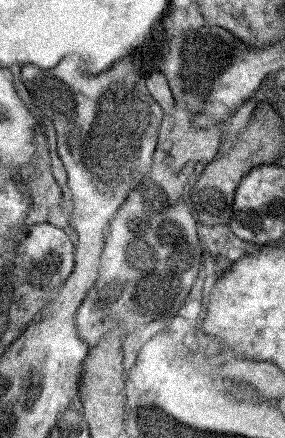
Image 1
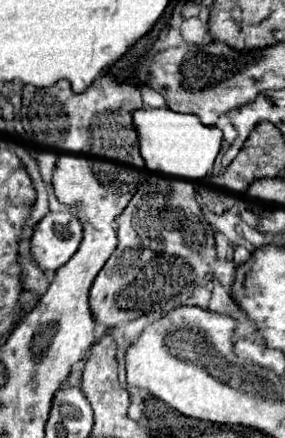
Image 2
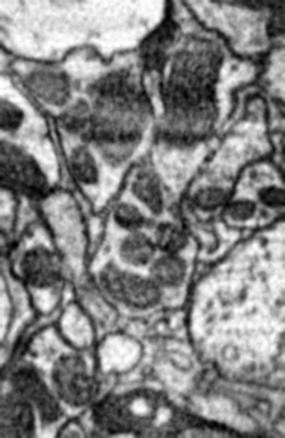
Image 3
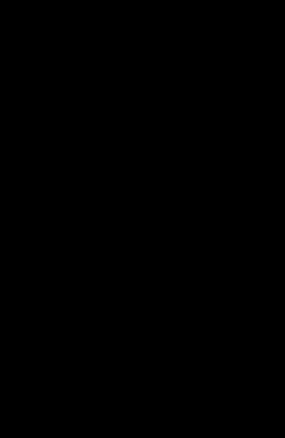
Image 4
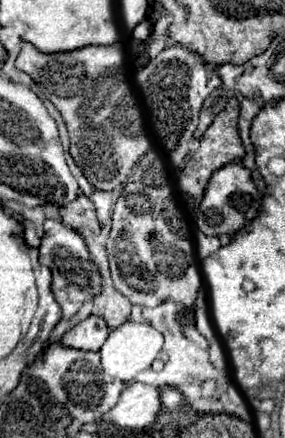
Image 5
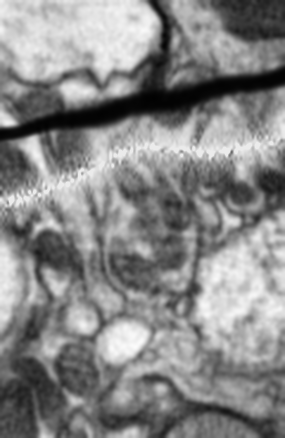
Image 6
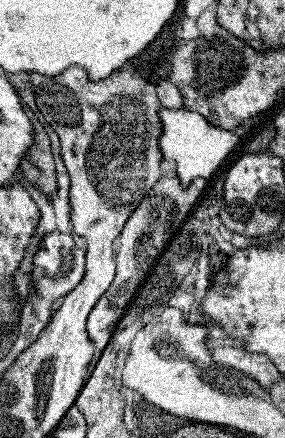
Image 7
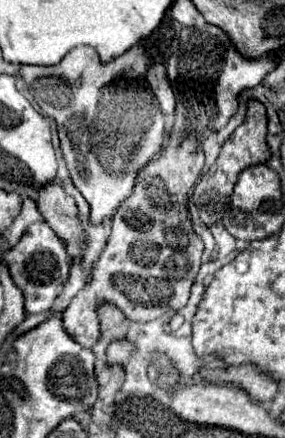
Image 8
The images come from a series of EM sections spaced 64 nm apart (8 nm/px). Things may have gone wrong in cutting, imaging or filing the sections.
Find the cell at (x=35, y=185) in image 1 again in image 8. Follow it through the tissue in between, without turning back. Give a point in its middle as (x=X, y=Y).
(x=58, y=209)

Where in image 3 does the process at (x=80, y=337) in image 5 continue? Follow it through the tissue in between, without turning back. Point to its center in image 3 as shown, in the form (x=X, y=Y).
(x=77, y=329)

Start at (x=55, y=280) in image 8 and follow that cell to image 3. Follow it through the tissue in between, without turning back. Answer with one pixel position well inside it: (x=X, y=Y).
(x=35, y=259)

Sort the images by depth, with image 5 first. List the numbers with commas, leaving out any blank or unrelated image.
5, 6, 3, 8, 1, 7, 2

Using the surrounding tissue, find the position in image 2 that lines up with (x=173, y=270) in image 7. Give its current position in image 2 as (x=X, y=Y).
(x=188, y=264)

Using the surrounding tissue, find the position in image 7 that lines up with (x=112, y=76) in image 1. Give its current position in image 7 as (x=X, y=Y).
(x=119, y=82)

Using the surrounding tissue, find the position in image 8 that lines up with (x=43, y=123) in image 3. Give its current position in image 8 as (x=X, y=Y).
(x=44, y=128)

